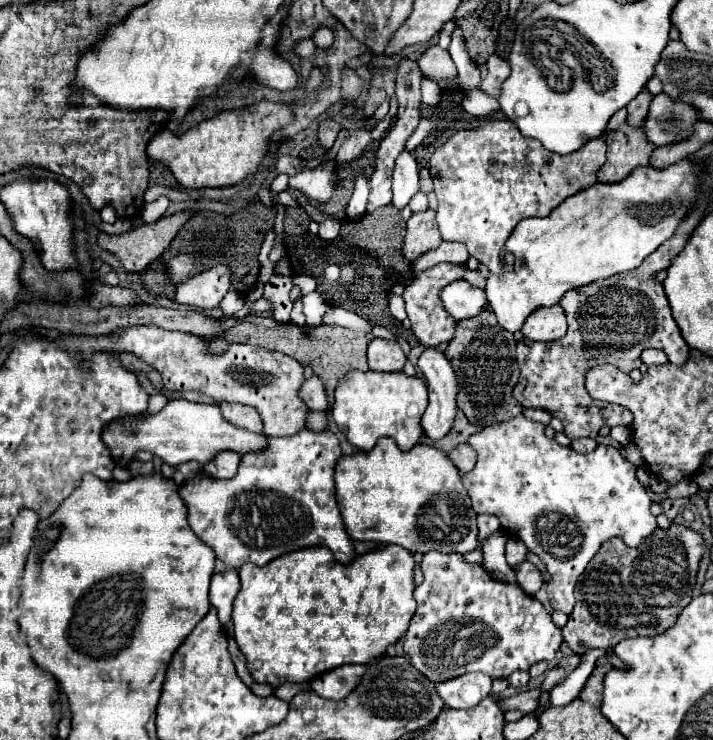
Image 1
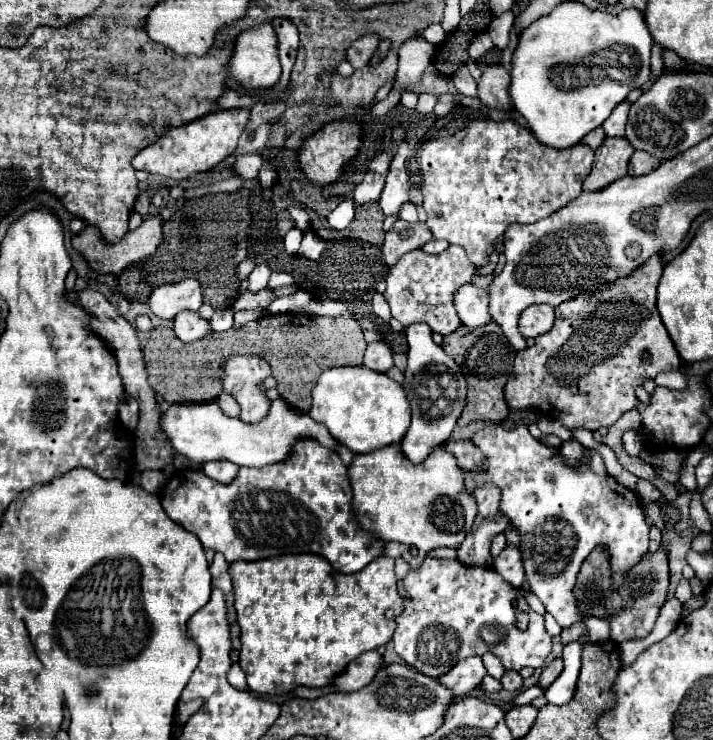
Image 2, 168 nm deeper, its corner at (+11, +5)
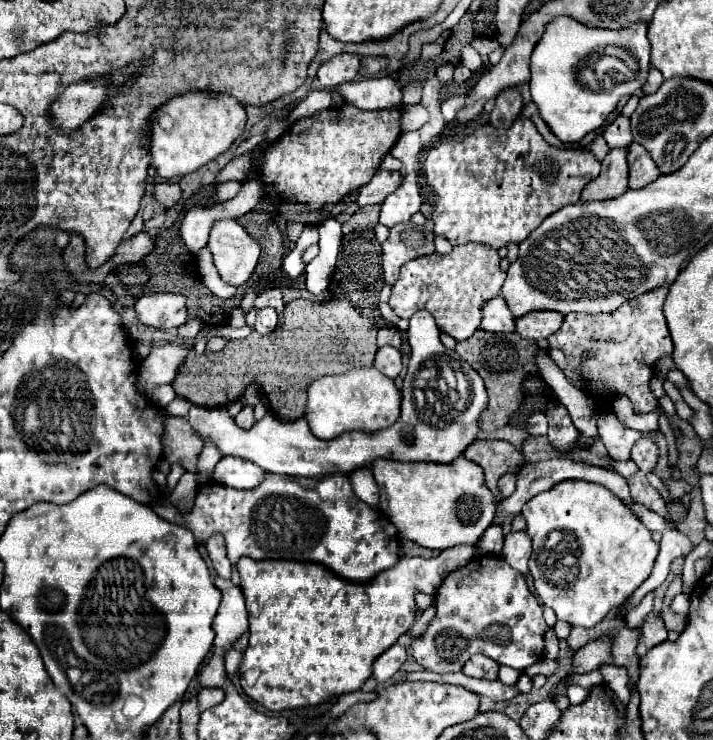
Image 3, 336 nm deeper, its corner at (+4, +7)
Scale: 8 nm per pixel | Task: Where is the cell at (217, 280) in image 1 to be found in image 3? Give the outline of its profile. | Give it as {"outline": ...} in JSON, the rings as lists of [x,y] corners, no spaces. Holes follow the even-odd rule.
{"outline":[[[155,292],[135,302],[137,316],[143,324],[155,328],[177,328],[187,322],[187,298],[183,294]]]}

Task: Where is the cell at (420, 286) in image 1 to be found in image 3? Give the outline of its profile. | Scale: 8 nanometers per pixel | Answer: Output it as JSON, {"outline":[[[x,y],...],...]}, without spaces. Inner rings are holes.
{"outline":[[[477,242],[455,246],[451,254],[429,254],[419,260],[409,260],[403,264],[401,276],[393,284],[389,306],[399,318],[407,320],[417,310],[427,310],[435,318],[439,330],[455,340],[467,340],[479,328],[479,304],[497,296],[505,282],[505,272],[499,262],[501,258],[495,248]]]}

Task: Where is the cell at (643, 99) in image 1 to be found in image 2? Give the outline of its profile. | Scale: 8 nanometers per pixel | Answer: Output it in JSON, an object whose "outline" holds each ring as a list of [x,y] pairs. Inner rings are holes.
{"outline":[[[622,102],[620,106],[616,106],[616,110],[612,110],[608,120],[602,124],[606,136],[612,136],[612,138],[624,136],[624,126],[626,126],[626,120],[628,120],[628,108],[630,108],[630,104]]]}

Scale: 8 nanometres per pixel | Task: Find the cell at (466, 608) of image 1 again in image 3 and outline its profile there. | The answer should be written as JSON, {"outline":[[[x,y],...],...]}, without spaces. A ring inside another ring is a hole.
{"outline":[[[479,556],[467,566],[449,572],[435,594],[435,608],[437,614],[425,632],[409,638],[409,654],[429,672],[459,672],[473,654],[485,654],[523,672],[543,656],[545,632],[549,630],[543,620],[543,608],[529,592],[525,578],[511,572],[501,558]]]}

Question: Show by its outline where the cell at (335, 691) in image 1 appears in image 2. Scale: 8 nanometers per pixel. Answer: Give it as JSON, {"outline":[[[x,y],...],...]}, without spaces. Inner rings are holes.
{"outline":[[[364,652],[354,662],[348,664],[348,668],[336,678],[334,686],[338,688],[338,692],[360,690],[362,686],[368,686],[368,682],[372,682],[380,666],[382,666],[382,656],[378,652]]]}

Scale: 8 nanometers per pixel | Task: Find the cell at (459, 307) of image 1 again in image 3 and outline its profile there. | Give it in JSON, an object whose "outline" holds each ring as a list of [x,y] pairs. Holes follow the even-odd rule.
{"outline":[[[495,296],[481,304],[481,328],[487,332],[515,330],[515,318],[511,316],[503,296]]]}

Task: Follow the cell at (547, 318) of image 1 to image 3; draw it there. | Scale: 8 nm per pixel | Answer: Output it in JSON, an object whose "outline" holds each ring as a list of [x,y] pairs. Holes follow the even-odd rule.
{"outline":[[[539,310],[539,312],[529,312],[523,318],[515,320],[515,332],[523,338],[529,340],[545,340],[553,332],[559,330],[563,322],[563,314],[551,312],[551,310]]]}

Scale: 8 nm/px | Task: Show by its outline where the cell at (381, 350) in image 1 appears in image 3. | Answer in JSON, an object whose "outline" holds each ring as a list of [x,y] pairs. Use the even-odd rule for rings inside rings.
{"outline":[[[383,346],[383,348],[377,350],[373,366],[381,374],[385,374],[389,378],[395,378],[401,372],[401,352],[397,348],[393,348],[393,346]]]}

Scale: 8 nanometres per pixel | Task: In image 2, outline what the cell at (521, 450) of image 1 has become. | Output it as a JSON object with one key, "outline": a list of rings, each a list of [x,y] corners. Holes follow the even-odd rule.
{"outline":[[[494,424],[490,428],[482,428],[472,442],[488,456],[490,470],[482,474],[472,474],[464,472],[466,476],[466,486],[472,492],[476,484],[482,482],[494,482],[502,490],[502,502],[500,510],[510,518],[510,522],[520,530],[522,542],[520,542],[520,552],[522,552],[522,562],[526,570],[526,580],[530,584],[530,590],[538,596],[538,600],[546,606],[546,612],[554,616],[554,620],[562,628],[570,628],[572,624],[580,622],[584,616],[576,604],[574,596],[574,586],[576,586],[576,576],[580,572],[582,562],[594,548],[604,548],[606,554],[610,554],[610,570],[614,574],[612,590],[618,590],[624,584],[624,578],[628,576],[628,570],[636,566],[636,562],[642,560],[642,556],[648,552],[648,530],[650,526],[646,524],[640,500],[636,494],[618,484],[604,468],[604,460],[596,450],[590,450],[590,460],[584,458],[584,466],[580,468],[568,468],[562,462],[562,456],[558,450],[544,446],[540,440],[532,438],[526,426],[518,426],[514,430],[504,430],[500,424]]]}

